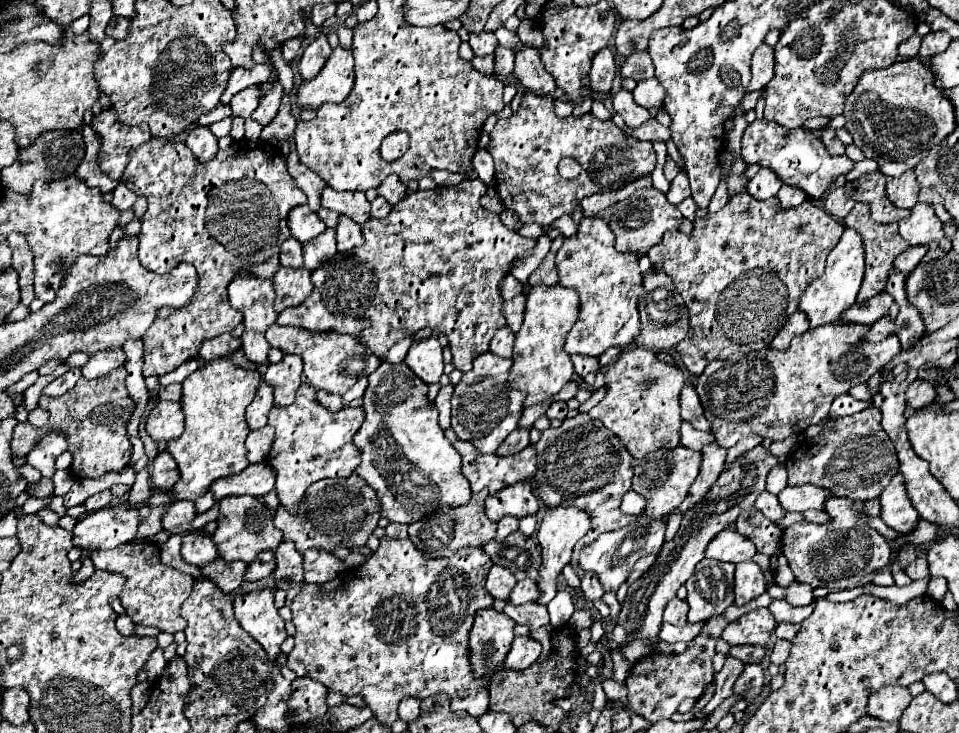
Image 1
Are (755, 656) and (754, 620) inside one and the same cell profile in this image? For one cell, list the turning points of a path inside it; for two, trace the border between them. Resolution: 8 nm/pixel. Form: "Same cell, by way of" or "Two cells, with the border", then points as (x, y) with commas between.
Two cells, with the border (730, 646), (765, 646)

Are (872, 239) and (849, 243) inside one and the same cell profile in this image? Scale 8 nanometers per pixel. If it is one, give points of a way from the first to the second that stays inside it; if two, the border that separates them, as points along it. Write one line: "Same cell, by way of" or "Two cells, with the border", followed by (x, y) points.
Two cells, with the border (846, 228), (855, 229), (855, 231), (858, 233), (858, 236), (861, 236), (865, 256), (865, 272), (861, 288), (859, 289), (856, 298), (856, 302)

